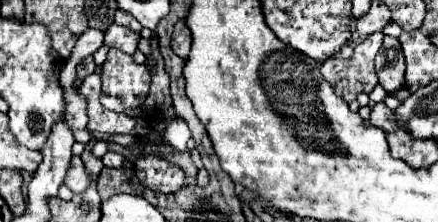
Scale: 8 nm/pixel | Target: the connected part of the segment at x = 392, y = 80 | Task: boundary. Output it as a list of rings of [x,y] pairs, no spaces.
[[[384,37],[382,49],[378,51],[376,57],[376,73],[380,79],[380,85],[390,93],[396,89],[404,87],[404,57],[398,45],[398,39],[394,37]]]

